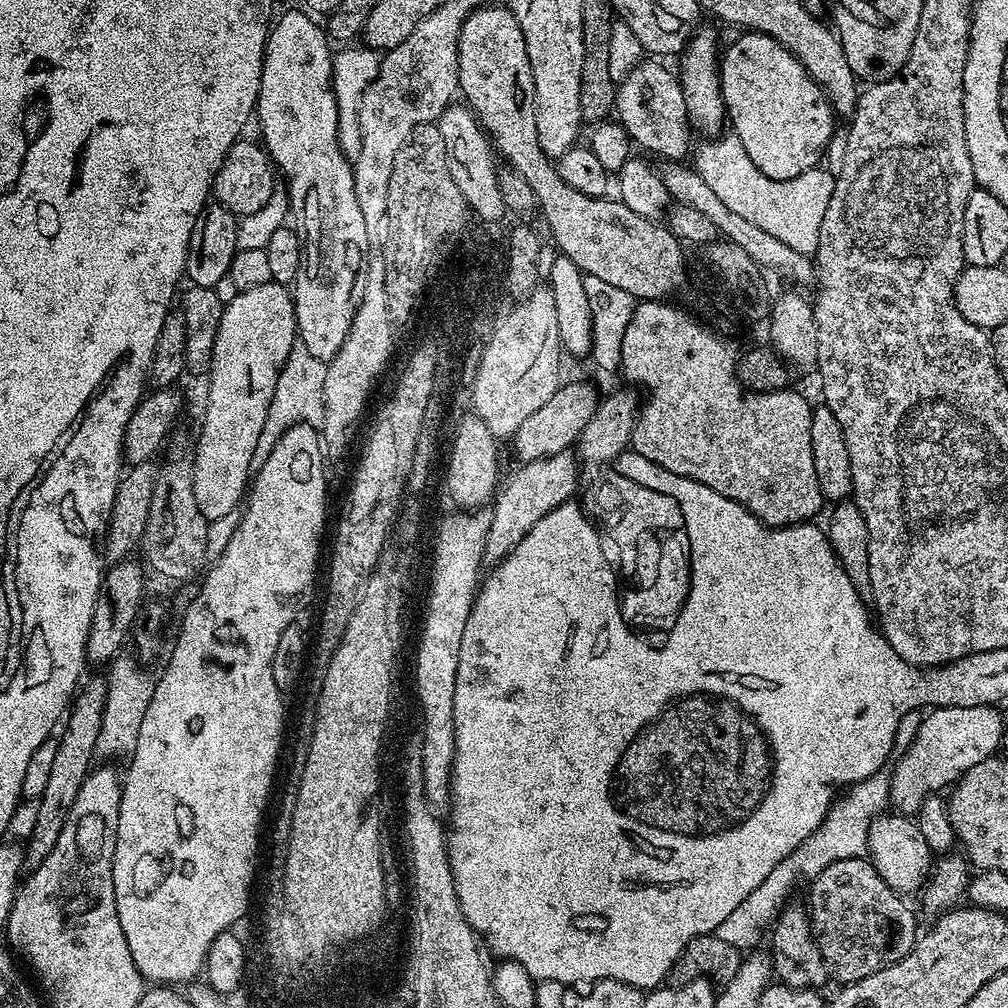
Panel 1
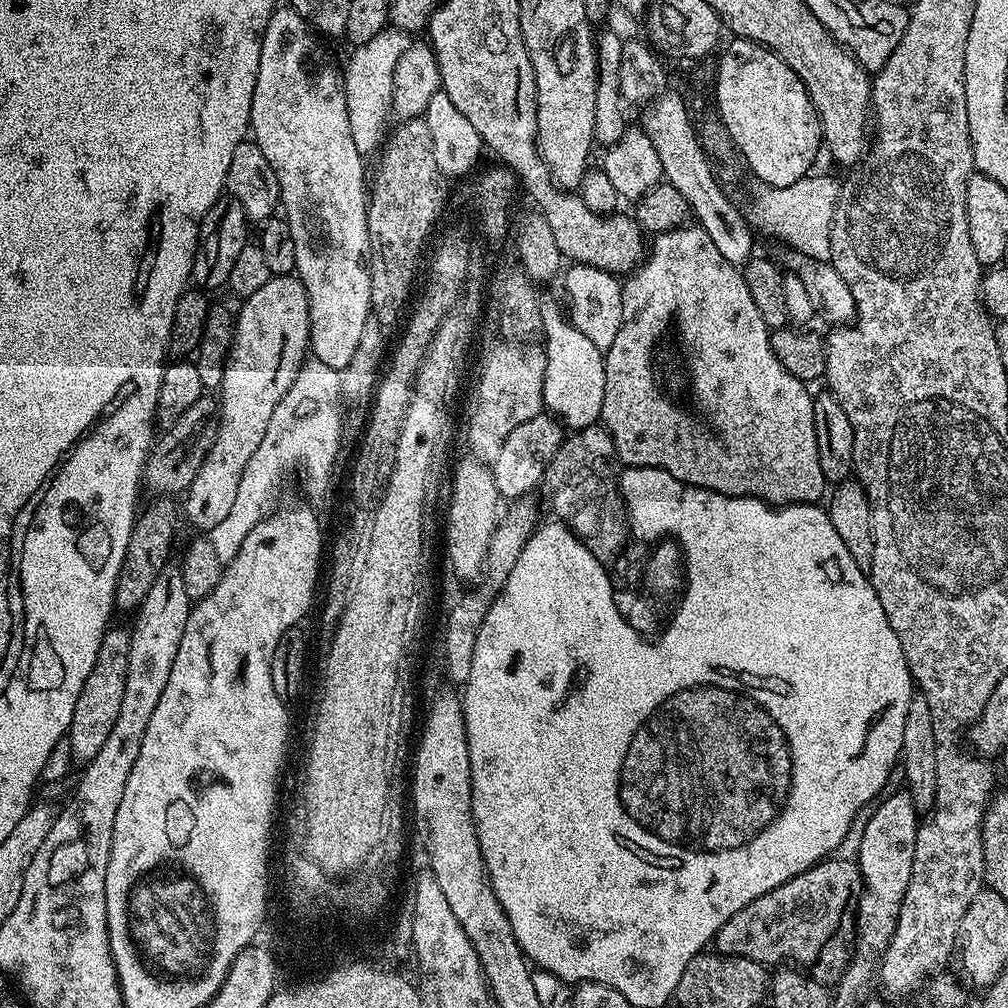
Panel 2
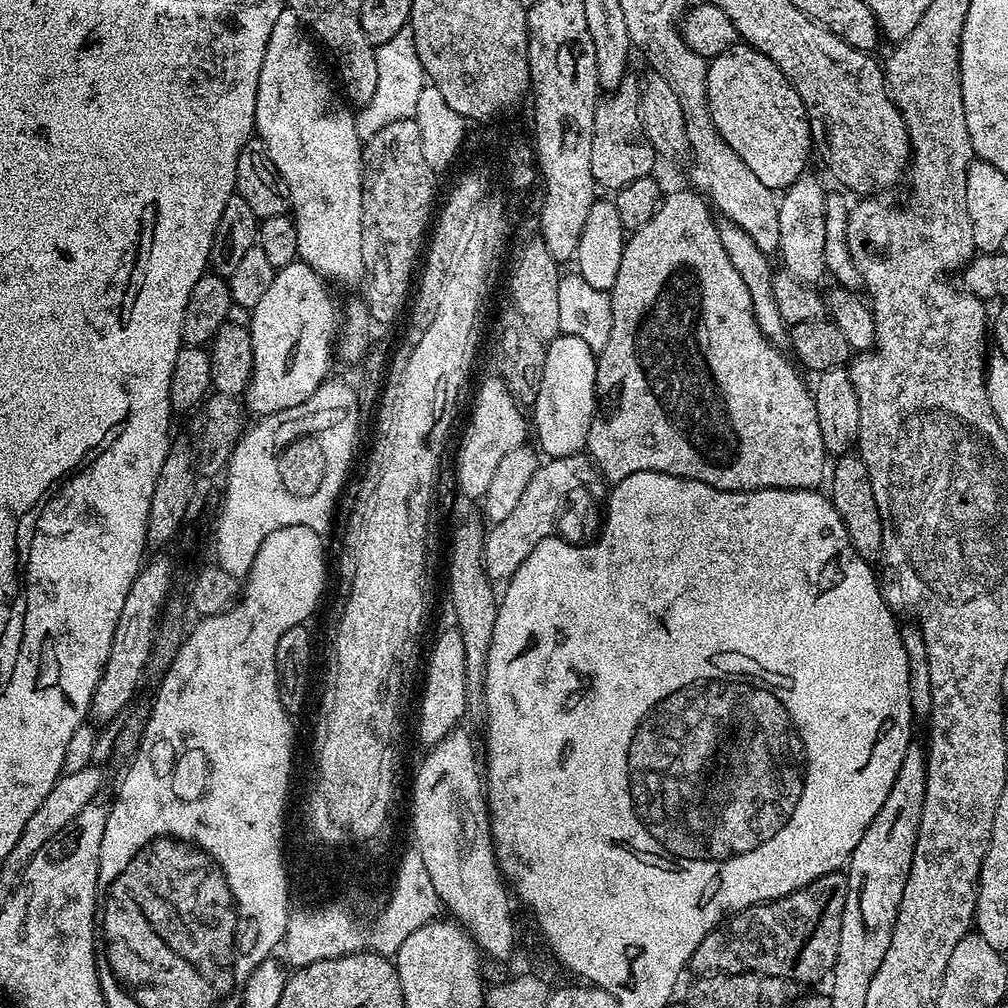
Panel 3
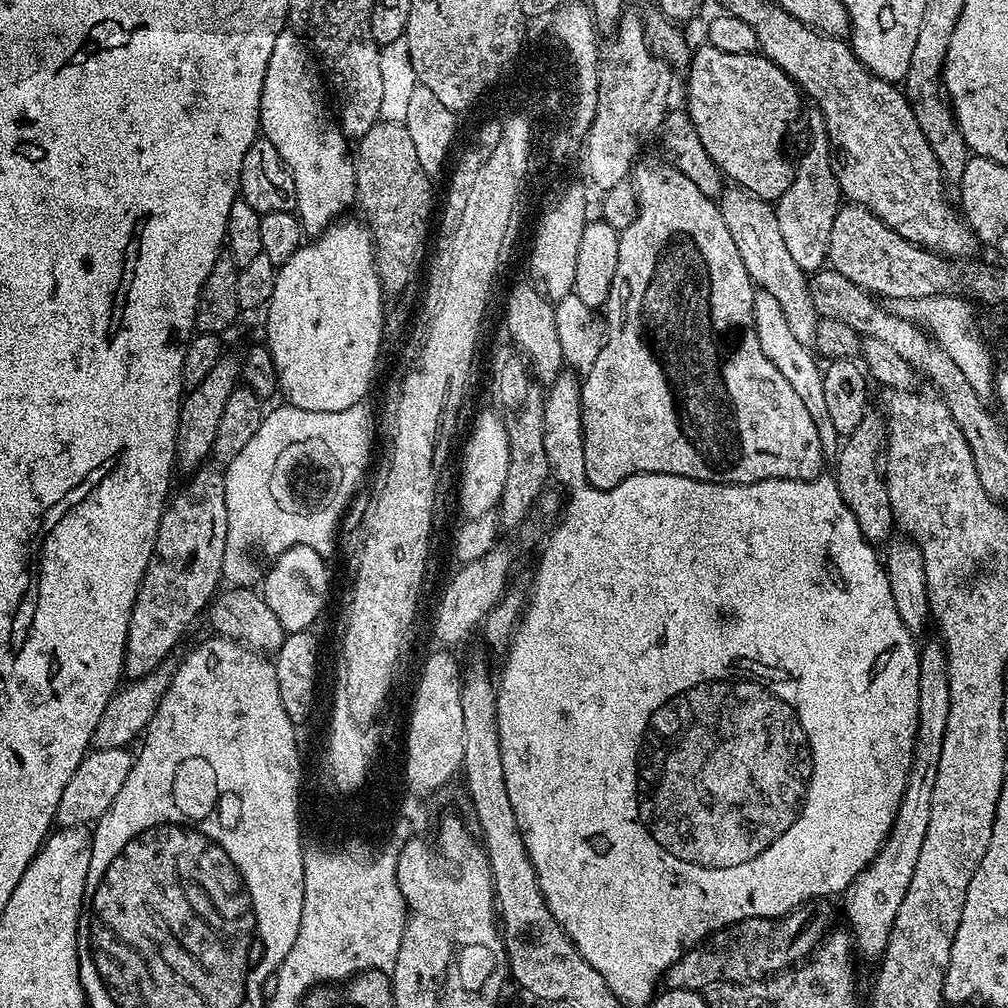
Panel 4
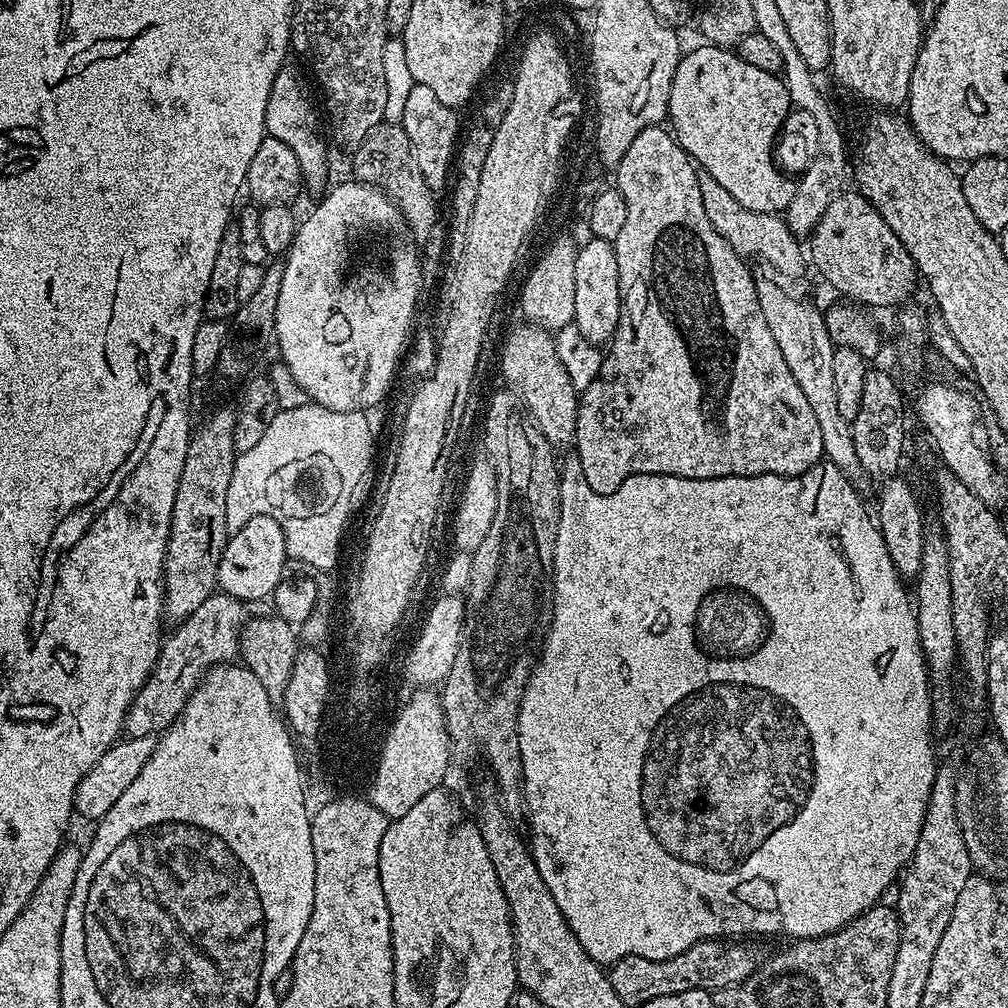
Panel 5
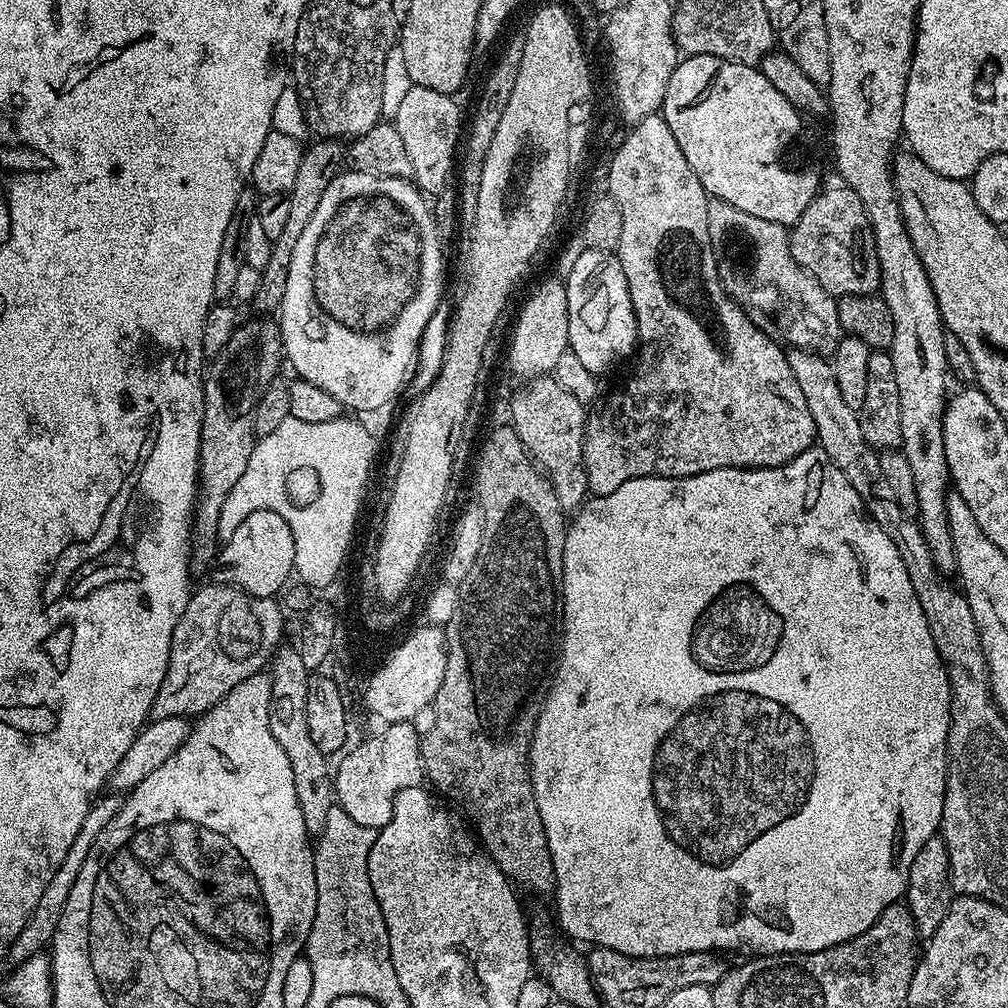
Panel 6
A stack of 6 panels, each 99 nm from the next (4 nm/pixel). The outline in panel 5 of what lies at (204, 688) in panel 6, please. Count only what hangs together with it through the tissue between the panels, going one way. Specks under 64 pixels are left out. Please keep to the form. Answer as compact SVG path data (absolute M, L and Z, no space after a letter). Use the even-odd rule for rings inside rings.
M213 594L194 610L185 620L179 621L172 633L167 633L166 639L161 643L160 653L156 659L156 665L152 673L148 675L148 681L141 686L140 692L132 697L132 705L124 715L124 732L131 738L142 738L143 736L156 736L169 728L172 721L180 714L185 700L192 693L193 688L200 683L205 672L218 664L227 664L235 661L240 655L240 629L245 623L244 616L245 601L238 600L225 594Z

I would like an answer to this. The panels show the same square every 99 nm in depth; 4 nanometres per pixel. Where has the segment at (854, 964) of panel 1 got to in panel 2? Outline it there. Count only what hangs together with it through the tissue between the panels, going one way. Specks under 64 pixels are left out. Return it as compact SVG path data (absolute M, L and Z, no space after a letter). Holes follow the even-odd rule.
M820 858L813 868L798 872L785 880L782 886L754 898L738 914L721 923L716 931L715 951L721 956L741 956L765 966L780 966L791 962L801 969L810 970L810 975L825 986L835 985L846 970L854 951L854 933L856 918L854 905L860 895L860 865L855 859L836 860Z

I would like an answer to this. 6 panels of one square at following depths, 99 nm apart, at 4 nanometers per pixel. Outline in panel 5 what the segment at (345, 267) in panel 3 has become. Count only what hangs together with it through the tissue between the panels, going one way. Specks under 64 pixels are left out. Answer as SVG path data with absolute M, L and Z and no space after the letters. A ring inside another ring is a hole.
M291 66L281 68L279 74L274 78L274 86L270 86L270 102L266 102L266 122L264 127L267 135L278 138L278 142L286 142L286 146L290 146L290 150L294 150L294 158L298 158L298 166L300 173L304 179L304 184L315 194L325 191L328 180L328 148L330 144L327 139L320 137L320 124L322 128L322 120L316 117L316 108L318 112L318 104L312 101L312 96L308 93L308 88L304 85L304 80L300 77L300 72Z

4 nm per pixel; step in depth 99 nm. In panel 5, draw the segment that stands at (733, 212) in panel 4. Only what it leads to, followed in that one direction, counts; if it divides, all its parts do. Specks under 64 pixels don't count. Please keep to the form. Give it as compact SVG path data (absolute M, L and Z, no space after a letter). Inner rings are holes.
M757 279L756 293L762 306L762 314L766 314L766 326L770 326L770 334L774 334L774 342L778 342L782 358L786 358L786 366L790 366L790 374L794 374L794 382L802 386L802 394L806 394L806 402L810 402L810 410L814 410L814 418L822 430L823 450L827 461L838 466L848 480L863 481L865 474L858 461L858 454L855 453L851 423L838 413L833 373L836 345L830 342L830 334L826 334L823 311L791 296L772 280Z

